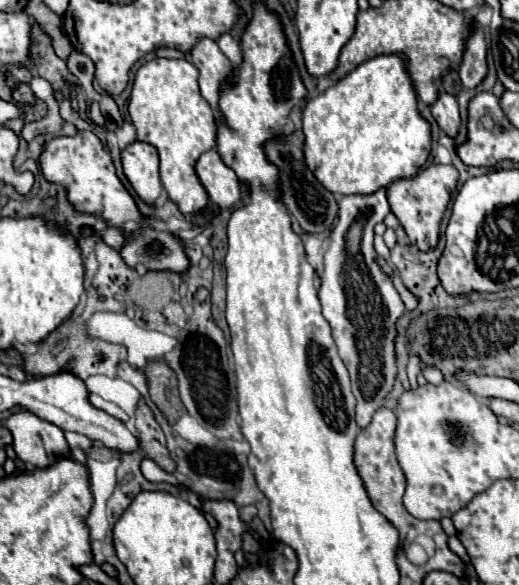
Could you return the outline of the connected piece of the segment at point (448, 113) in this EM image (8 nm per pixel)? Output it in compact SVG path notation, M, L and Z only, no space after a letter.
M441 92L437 102L431 106L431 112L439 124L439 128L455 138L457 132L459 132L459 126L461 126L461 118L459 118L459 108L457 108L457 100L451 96L451 94L445 94Z

